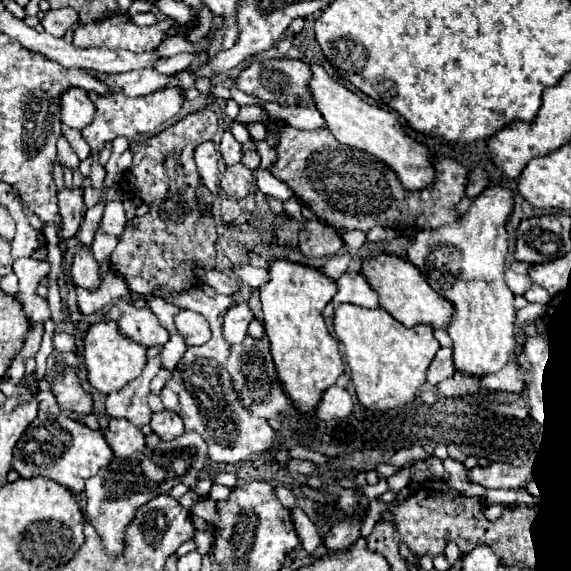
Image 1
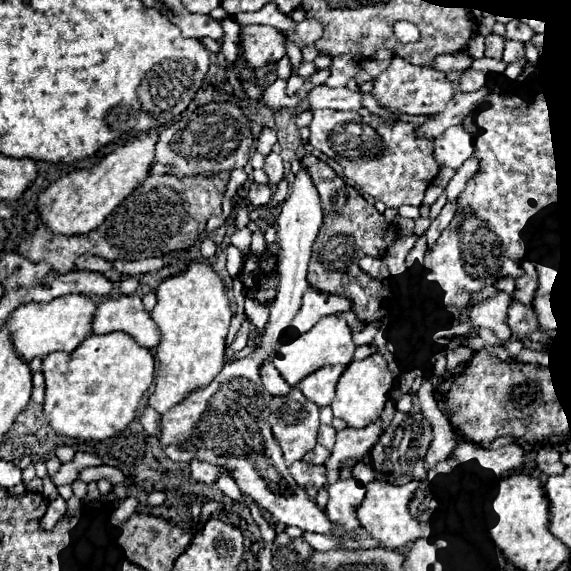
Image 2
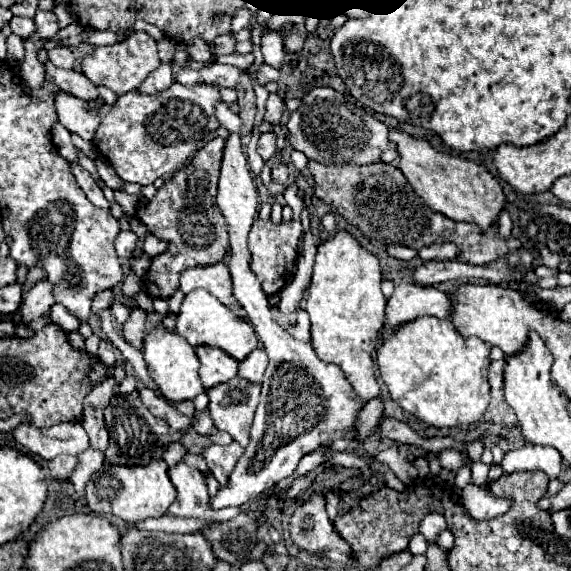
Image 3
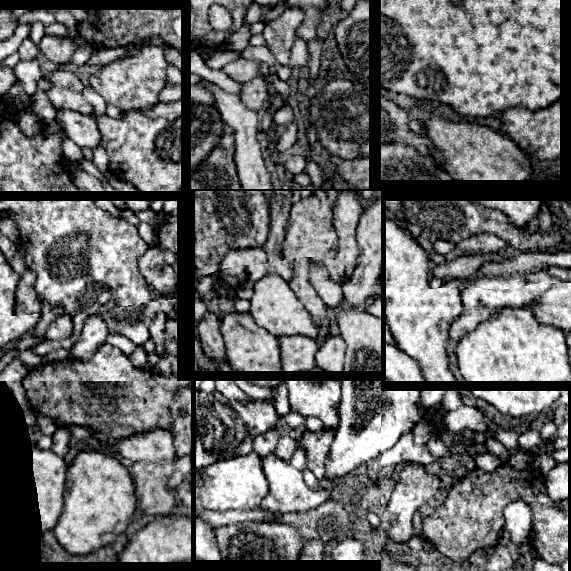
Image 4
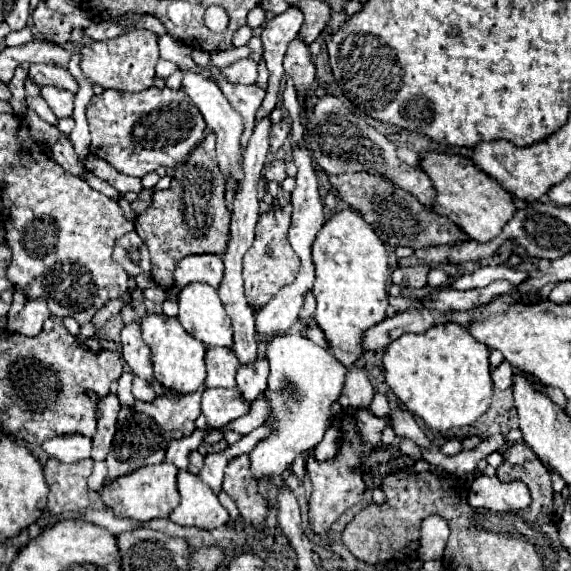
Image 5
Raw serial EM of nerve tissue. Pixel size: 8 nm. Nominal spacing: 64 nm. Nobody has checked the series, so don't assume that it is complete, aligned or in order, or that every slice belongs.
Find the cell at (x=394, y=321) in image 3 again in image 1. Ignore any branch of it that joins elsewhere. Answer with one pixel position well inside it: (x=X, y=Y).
(x=352, y=288)

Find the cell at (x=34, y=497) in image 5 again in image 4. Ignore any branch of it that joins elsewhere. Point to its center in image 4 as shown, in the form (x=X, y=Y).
(x=100, y=499)

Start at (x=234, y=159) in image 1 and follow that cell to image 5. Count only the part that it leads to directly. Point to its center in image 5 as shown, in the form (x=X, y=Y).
(x=279, y=133)

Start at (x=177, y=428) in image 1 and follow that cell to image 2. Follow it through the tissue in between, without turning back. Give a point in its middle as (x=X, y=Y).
(x=312, y=476)

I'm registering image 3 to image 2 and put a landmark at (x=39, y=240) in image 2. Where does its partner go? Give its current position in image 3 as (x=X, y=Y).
(x=496, y=228)

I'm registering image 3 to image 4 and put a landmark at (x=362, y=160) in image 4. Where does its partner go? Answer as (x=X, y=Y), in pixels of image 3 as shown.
(x=345, y=173)

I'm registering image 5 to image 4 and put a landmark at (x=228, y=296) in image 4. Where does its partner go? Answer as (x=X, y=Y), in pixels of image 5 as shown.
(x=155, y=302)

